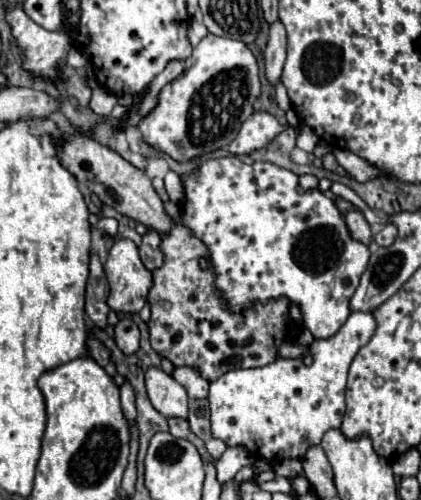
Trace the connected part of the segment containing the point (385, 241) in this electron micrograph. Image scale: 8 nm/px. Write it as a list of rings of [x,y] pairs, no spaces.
[[[388,223],[378,235],[374,235],[374,241],[378,247],[390,247],[396,239],[396,227],[392,223]]]

